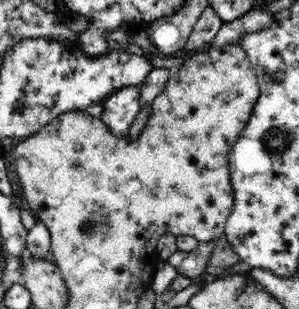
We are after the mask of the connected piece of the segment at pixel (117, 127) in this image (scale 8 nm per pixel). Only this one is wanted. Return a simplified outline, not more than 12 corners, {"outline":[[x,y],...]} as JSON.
{"outline":[[126,86],[104,102],[100,120],[128,138],[142,108],[140,88]]}

